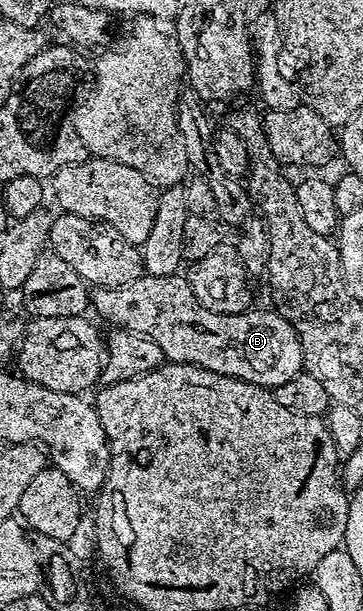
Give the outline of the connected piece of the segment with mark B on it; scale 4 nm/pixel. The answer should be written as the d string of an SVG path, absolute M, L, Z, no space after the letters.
M144 273L125 287L97 287L91 292L90 307L116 329L154 341L165 360L173 363L189 363L269 389L286 385L304 371L299 337L275 310L219 315L194 297L194 289L180 273L166 277Z

